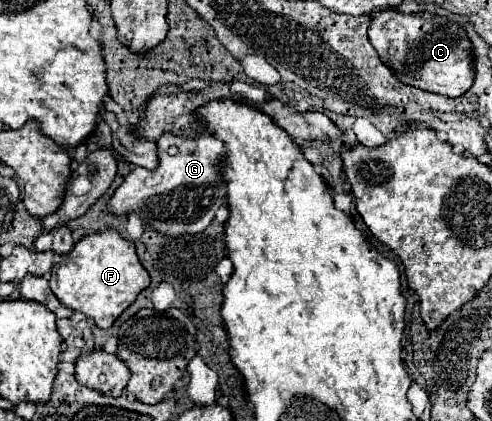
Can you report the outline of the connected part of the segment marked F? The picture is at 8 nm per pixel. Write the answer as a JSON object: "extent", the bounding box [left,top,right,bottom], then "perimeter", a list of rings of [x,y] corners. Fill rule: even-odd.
{"extent":[50,229,150,329],"perimeter":[[[114,229],[86,235],[70,253],[58,257],[58,267],[52,269],[50,277],[50,289],[58,301],[94,319],[102,329],[108,329],[148,285],[150,275],[142,267],[134,243]]]}

